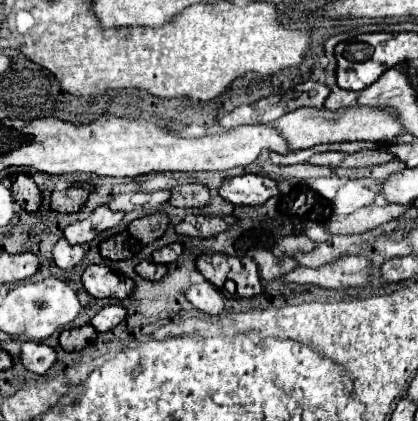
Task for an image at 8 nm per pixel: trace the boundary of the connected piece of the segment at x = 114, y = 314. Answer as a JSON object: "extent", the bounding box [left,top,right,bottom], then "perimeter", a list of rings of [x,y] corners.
{"extent":[92,306,126,332],"perimeter":[[[106,306],[102,308],[94,318],[92,318],[92,326],[98,332],[108,332],[110,328],[114,328],[116,324],[120,324],[126,316],[126,308],[122,306]]]}

